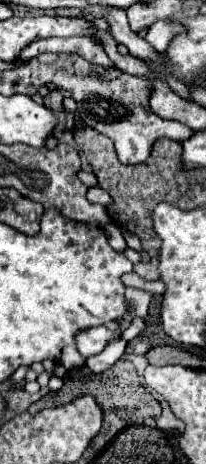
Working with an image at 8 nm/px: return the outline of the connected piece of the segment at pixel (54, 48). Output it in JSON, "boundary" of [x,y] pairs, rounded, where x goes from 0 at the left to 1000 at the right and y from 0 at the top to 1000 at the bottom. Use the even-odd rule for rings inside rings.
{"boundary":[[[335,78],[335,82],[228,82],[228,86],[160,86],[131,95],[83,129],[141,129],[209,112],[316,112],[316,116],[383,116],[413,121],[413,129],[442,129],[451,138],[490,142],[549,142],[510,114],[490,91],[471,82],[432,78]]]}

